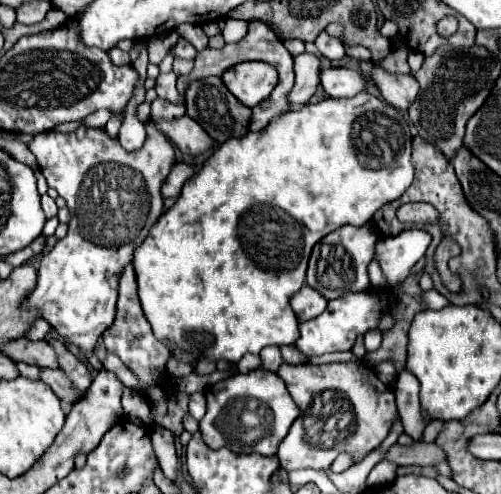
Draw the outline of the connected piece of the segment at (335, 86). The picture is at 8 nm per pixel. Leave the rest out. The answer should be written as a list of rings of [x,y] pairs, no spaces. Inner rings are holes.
[[[330,67],[320,71],[320,85],[330,97],[354,97],[356,93],[364,91],[366,79],[358,71]]]

